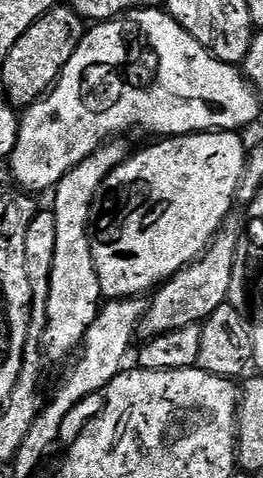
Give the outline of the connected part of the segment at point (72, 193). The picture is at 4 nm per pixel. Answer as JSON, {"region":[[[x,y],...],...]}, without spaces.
{"region":[[[118,140],[107,141],[96,152],[92,152],[92,156],[80,160],[80,164],[76,164],[76,168],[67,172],[52,191],[52,213],[56,220],[56,252],[52,256],[46,327],[40,346],[45,357],[47,354],[54,362],[64,361],[70,353],[73,355],[81,347],[82,339],[85,338],[92,320],[96,320],[104,302],[96,264],[92,260],[90,206],[94,203],[100,184],[104,184],[110,173],[128,157],[128,150],[120,143]]]}

